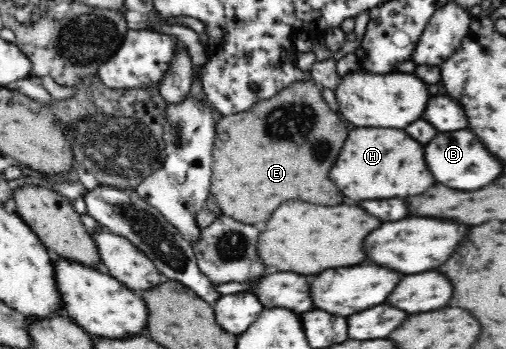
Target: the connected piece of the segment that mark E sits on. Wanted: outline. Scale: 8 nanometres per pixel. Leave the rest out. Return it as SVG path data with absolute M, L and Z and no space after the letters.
M298 80L248 111L217 121L209 193L214 193L224 215L246 223L268 221L288 199L322 203L330 195L330 205L340 205L346 197L328 179L328 173L330 147L334 163L344 139L346 125L324 101L320 85L314 80Z

